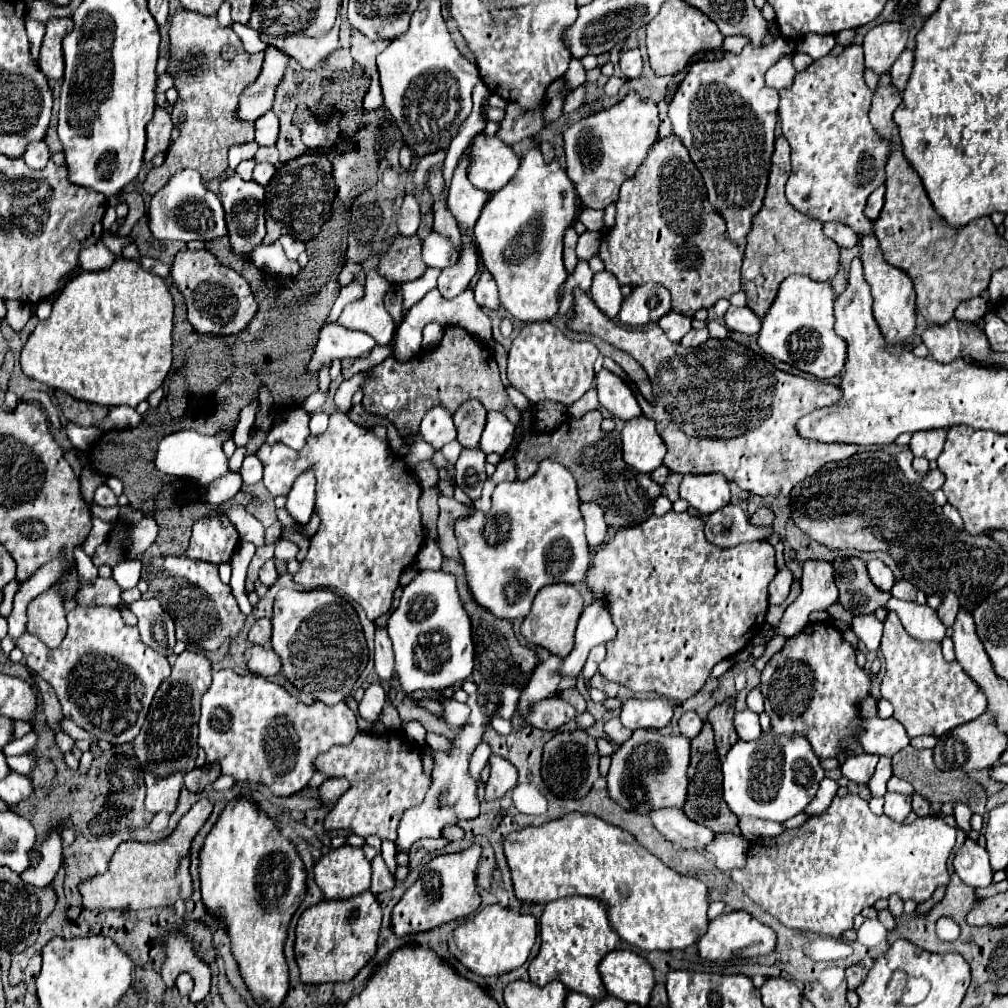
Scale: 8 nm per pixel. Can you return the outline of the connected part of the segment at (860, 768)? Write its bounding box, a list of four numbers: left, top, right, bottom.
[841,753,879,783]

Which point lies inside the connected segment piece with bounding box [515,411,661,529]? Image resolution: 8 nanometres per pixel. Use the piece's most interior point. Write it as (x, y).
(594, 457)

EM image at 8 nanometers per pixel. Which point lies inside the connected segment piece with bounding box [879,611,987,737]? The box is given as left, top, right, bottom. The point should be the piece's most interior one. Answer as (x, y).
(930, 696)

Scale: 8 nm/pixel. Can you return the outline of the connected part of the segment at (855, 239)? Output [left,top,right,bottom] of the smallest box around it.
[823,223,859,247]

